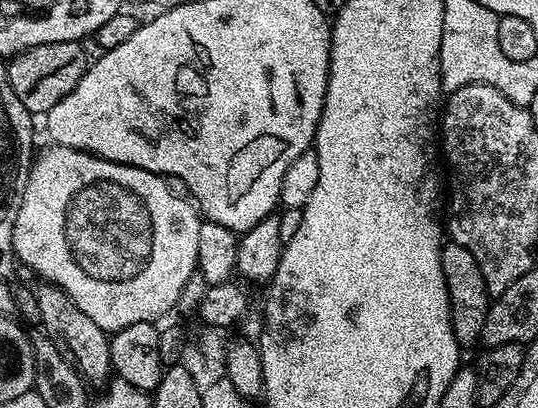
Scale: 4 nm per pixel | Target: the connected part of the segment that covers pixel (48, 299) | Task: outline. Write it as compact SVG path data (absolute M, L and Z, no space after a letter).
M41 283L35 289L39 299L39 315L44 332L53 340L55 347L70 363L77 368L77 372L85 378L86 382L110 380L111 366L109 364L109 338L110 334L100 329L79 307L75 307L75 299L67 295L58 285Z

